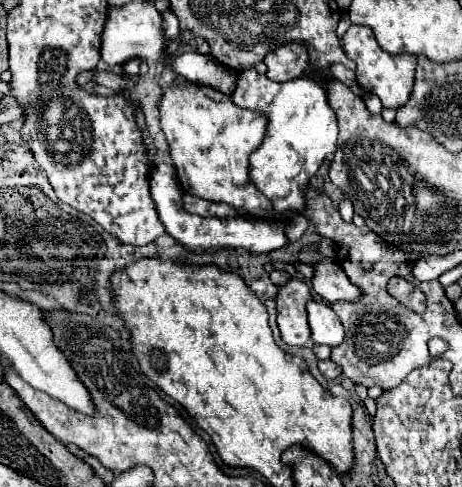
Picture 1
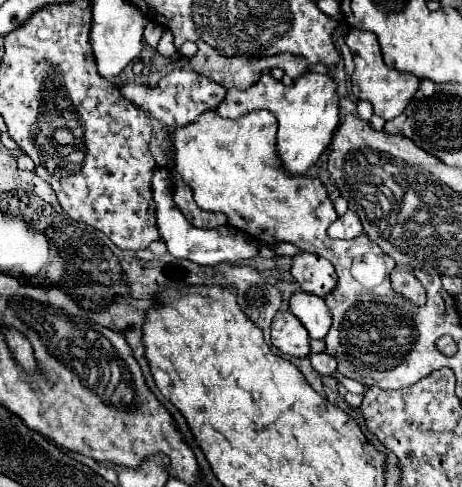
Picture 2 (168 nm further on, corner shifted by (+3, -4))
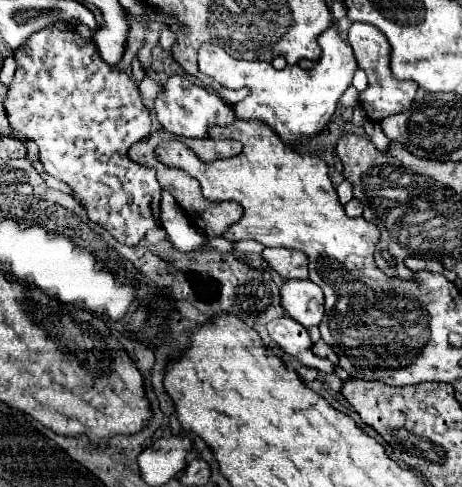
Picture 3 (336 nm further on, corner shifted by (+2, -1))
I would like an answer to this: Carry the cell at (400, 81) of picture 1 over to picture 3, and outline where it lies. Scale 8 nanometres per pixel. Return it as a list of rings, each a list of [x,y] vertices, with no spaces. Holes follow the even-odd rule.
[[[355,22],[355,24],[349,28],[347,42],[349,42],[351,48],[353,48],[353,54],[355,54],[355,58],[357,58],[357,66],[359,66],[359,68],[367,74],[367,78],[369,78],[367,90],[363,90],[363,92],[359,94],[359,104],[367,110],[369,120],[381,122],[383,118],[387,118],[387,116],[391,116],[391,114],[405,112],[405,110],[411,106],[411,100],[415,98],[417,84],[411,82],[411,80],[395,80],[395,76],[391,74],[391,68],[389,68],[389,42],[387,42],[385,34],[379,32],[379,30],[377,30],[375,26],[371,26],[371,24]]]

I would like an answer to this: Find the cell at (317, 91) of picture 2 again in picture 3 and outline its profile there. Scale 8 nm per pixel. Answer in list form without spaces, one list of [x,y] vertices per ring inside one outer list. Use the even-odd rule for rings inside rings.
[[[331,26],[323,36],[319,36],[321,44],[321,60],[311,70],[303,70],[301,66],[285,66],[283,70],[275,70],[271,62],[265,60],[237,60],[231,58],[221,46],[203,44],[199,48],[199,70],[213,80],[221,82],[229,88],[247,86],[251,92],[239,104],[233,104],[233,112],[237,120],[265,120],[287,146],[303,144],[315,138],[329,122],[333,112],[337,110],[337,102],[347,90],[357,70],[357,62],[351,46],[339,36],[337,28]]]

